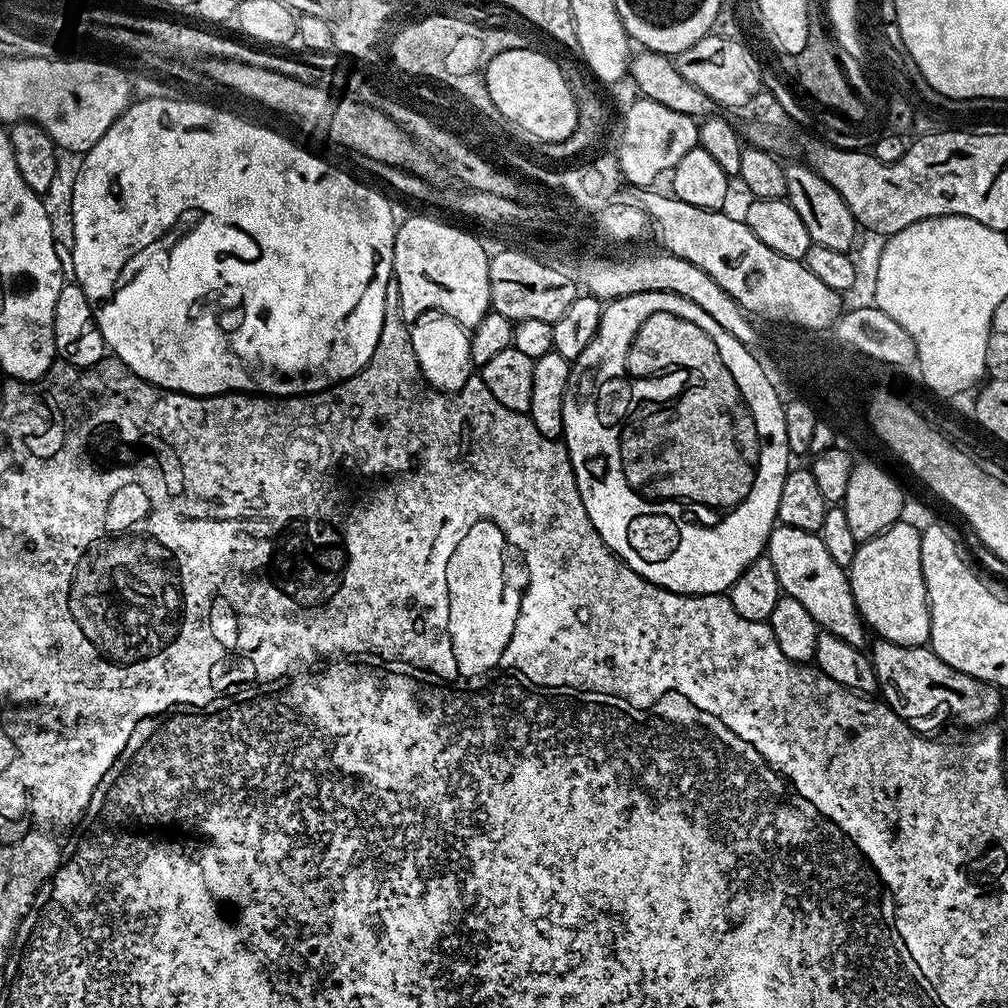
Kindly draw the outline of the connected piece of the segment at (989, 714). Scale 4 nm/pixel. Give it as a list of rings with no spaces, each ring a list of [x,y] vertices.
[[[883,638],[873,639],[870,659],[876,671],[879,695],[885,704],[896,709],[902,719],[921,734],[931,733],[932,712],[949,712],[960,724],[988,726],[1000,712],[1001,689],[985,680],[962,674],[946,666],[931,647],[911,648]]]

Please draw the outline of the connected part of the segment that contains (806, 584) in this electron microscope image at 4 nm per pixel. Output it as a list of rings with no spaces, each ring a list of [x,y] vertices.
[[[780,524],[772,529],[766,555],[770,562],[774,562],[783,595],[802,602],[802,606],[810,610],[810,618],[814,618],[816,625],[823,631],[842,638],[842,642],[847,644],[863,645],[866,625],[856,610],[856,599],[847,571],[841,564],[834,562],[834,558],[830,558],[830,550],[826,550],[819,534]]]

